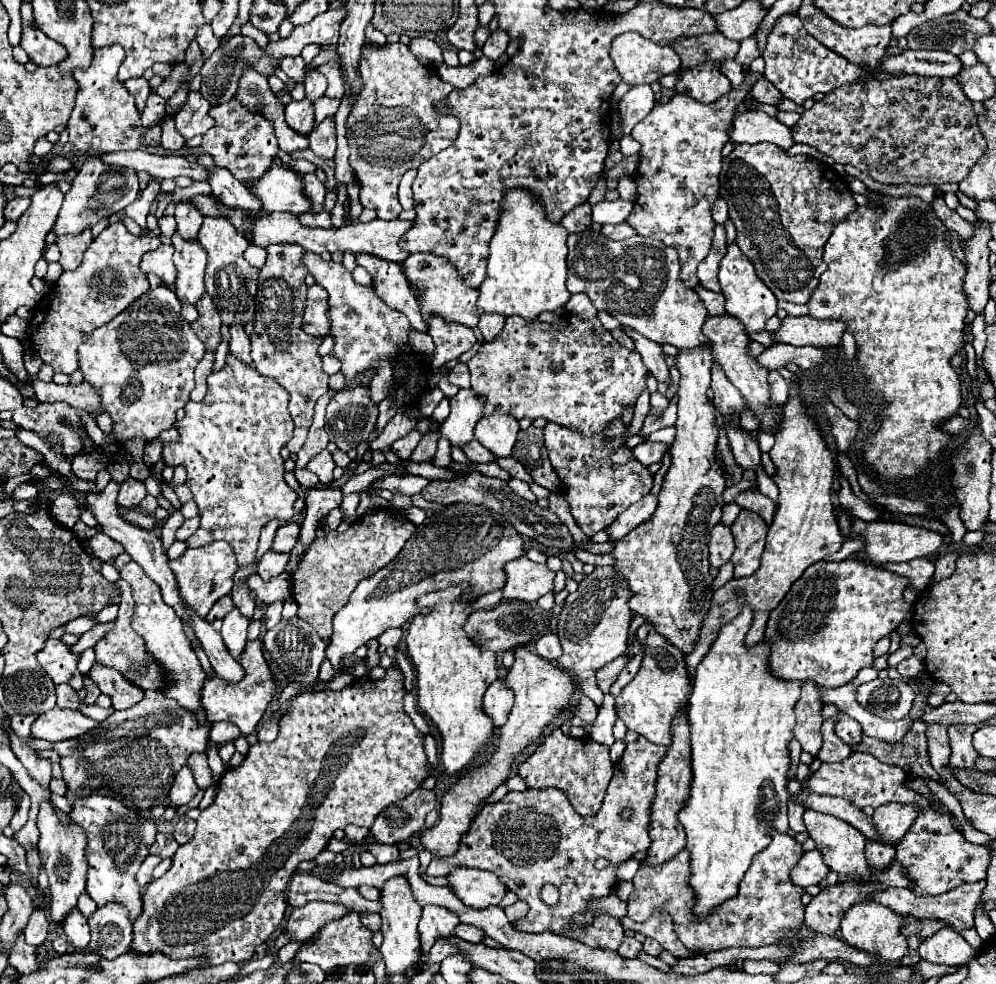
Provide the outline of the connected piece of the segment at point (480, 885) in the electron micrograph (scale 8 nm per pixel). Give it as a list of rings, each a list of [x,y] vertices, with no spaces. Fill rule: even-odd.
[[[456,867],[448,875],[448,881],[452,883],[452,891],[468,907],[474,907],[474,909],[486,909],[486,907],[498,905],[508,893],[508,887],[490,871]]]

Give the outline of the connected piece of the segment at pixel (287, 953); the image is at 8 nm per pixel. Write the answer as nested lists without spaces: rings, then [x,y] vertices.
[[[290,941],[290,943],[286,943],[280,951],[278,951],[278,965],[282,965],[282,963],[286,963],[286,961],[290,961],[296,953],[298,953],[298,947],[300,947],[302,943],[298,943],[298,941]]]

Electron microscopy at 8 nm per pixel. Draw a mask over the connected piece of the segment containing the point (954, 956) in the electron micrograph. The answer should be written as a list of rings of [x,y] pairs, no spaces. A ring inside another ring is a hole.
[[[950,927],[938,929],[934,935],[926,937],[920,947],[918,955],[924,961],[930,963],[942,963],[942,965],[966,965],[970,959],[974,959],[978,951],[972,949],[960,933],[956,933]]]

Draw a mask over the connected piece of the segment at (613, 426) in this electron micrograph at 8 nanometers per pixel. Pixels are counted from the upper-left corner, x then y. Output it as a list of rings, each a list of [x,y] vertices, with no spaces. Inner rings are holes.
[[[618,417],[612,419],[602,433],[594,435],[584,435],[554,423],[544,427],[546,451],[558,479],[564,485],[564,499],[576,525],[586,535],[606,529],[622,511],[648,495],[652,489],[652,473],[632,455],[632,449],[624,445],[626,437],[628,425]],[[606,439],[610,439],[610,443],[606,443]]]

